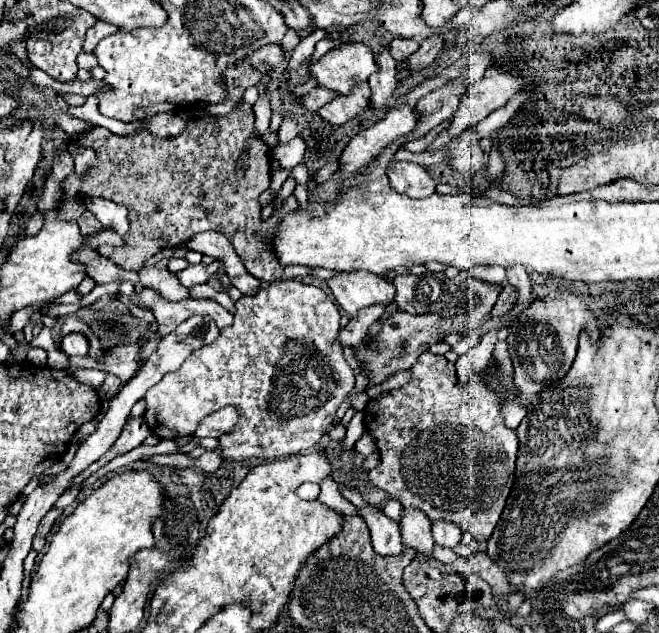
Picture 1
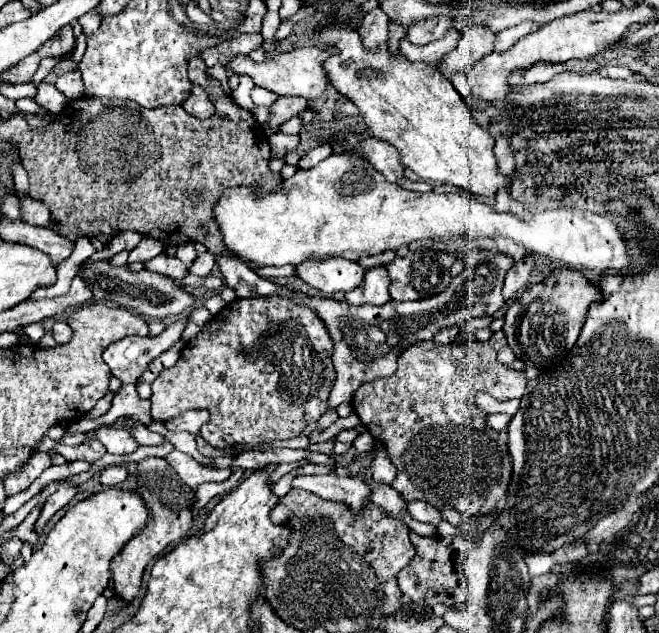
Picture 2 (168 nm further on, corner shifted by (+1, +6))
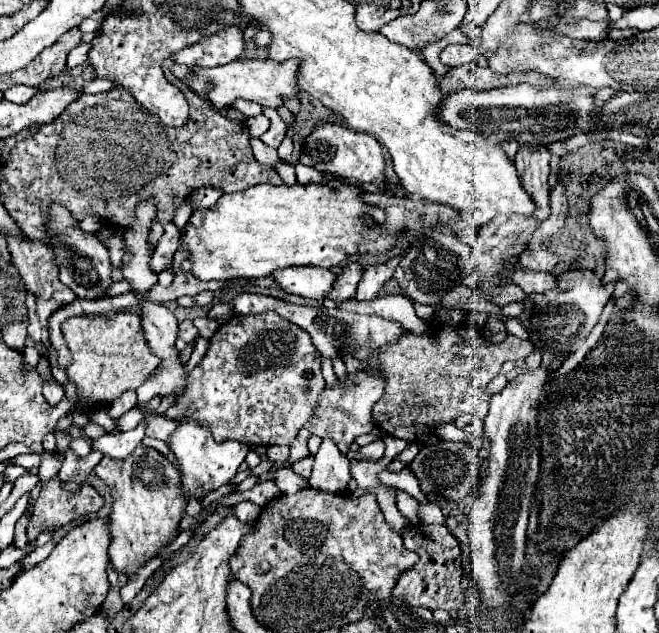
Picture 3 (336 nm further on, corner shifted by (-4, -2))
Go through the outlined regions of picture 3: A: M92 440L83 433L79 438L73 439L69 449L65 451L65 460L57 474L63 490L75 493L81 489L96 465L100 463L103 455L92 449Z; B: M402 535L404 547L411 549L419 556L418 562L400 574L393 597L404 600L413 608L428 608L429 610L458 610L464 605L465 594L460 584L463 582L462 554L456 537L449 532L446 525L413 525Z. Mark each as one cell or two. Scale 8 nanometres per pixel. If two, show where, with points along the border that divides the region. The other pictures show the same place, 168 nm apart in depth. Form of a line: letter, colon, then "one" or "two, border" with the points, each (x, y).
A: two, border (69, 449), (83, 457), (93, 449)
B: one

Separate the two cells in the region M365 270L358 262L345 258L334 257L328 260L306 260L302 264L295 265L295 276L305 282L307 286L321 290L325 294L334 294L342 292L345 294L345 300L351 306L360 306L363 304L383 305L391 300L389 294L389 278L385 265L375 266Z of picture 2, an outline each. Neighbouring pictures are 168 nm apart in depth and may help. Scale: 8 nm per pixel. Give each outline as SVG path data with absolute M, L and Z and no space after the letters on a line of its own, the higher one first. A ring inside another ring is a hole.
M334 257L328 260L306 260L295 265L295 276L307 286L325 294L347 293L363 282L365 269L358 262Z
M385 265L368 268L363 275L363 282L345 294L345 300L351 306L363 304L383 305L391 300L389 278Z

